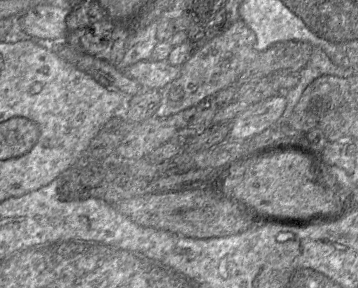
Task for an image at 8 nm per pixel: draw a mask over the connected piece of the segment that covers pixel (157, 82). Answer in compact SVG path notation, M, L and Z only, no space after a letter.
M150 59L137 62L123 71L127 76L136 80L143 89L161 90L180 76L181 66L171 65L167 60Z

